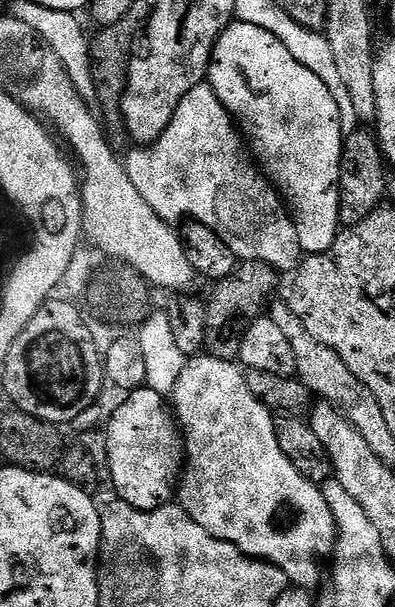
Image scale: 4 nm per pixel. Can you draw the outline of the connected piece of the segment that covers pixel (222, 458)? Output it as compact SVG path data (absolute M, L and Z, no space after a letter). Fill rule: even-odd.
M207 354L191 357L182 370L182 378L178 378L178 382L170 394L170 404L174 409L174 415L184 438L184 455L186 457L182 469L182 479L178 485L179 507L183 508L186 514L190 514L190 518L194 518L194 522L198 522L198 526L202 526L202 530L206 530L214 538L218 538L222 542L230 542L245 556L252 556L255 560L267 560L275 568L280 568L288 576L289 585L309 590L319 589L321 587L321 585L319 586L319 556L331 557L336 546L334 514L330 512L330 506L326 502L321 485L310 482L302 474L298 474L298 470L294 470L290 458L286 458L286 454L282 454L282 446L278 446L278 438L276 437L276 421L273 413L269 412L267 406L262 402L258 402L258 398L254 398L254 394L250 394L250 386L246 386L246 375L242 371L241 365L230 360L219 360ZM287 504L292 507L292 512L296 517L293 518L292 525L289 528L276 528L276 515Z

